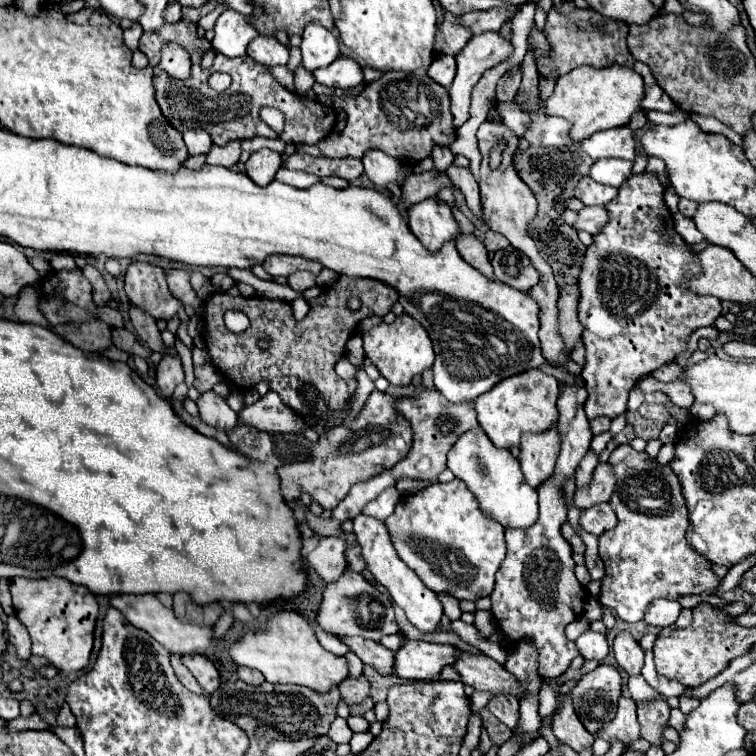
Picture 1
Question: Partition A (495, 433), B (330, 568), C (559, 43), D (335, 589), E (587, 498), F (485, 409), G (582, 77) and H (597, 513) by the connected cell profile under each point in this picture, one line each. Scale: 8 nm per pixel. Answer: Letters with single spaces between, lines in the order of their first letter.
A F
B
C
D
E
G
H

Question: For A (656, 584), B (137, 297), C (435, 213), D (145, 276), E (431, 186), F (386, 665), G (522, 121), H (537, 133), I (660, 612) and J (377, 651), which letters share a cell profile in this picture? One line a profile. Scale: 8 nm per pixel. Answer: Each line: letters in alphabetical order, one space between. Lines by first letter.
A
B D
C
E
F J
G
H
I

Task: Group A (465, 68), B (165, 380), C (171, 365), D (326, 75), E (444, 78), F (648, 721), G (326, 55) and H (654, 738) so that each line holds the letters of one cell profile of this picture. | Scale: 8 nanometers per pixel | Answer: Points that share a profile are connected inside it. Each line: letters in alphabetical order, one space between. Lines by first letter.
A
B C
D
E
F H
G

